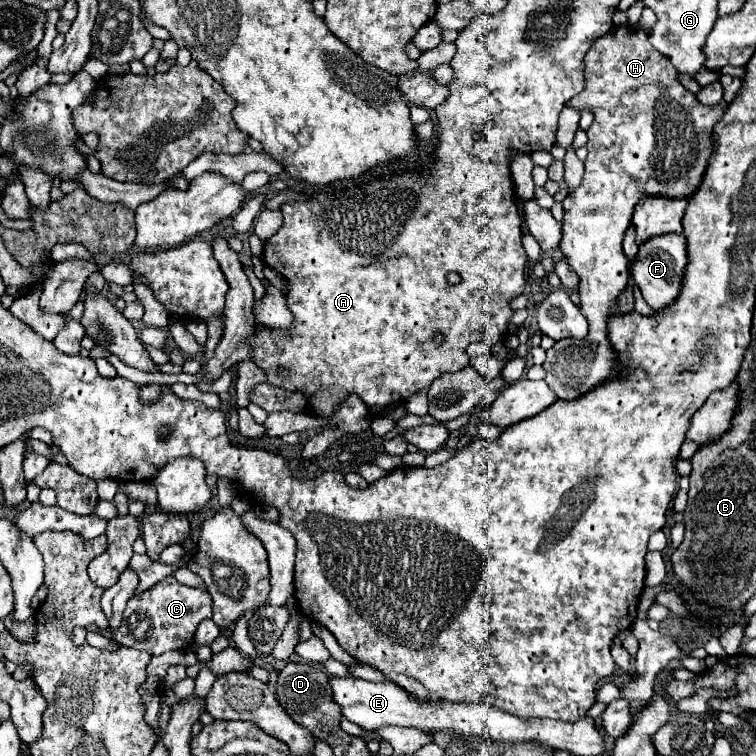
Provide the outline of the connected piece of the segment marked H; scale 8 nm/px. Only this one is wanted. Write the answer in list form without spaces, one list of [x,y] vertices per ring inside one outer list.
[[[614,27],[608,35],[596,39],[584,57],[586,87],[582,93],[570,99],[570,105],[576,109],[592,109],[594,123],[586,131],[588,157],[584,161],[584,179],[578,189],[568,191],[568,197],[562,203],[564,235],[560,243],[564,259],[580,279],[580,311],[588,319],[590,331],[584,339],[558,341],[552,349],[548,349],[548,357],[544,361],[546,383],[560,399],[566,401],[578,399],[580,395],[586,395],[586,391],[594,391],[600,383],[616,379],[624,373],[616,351],[608,343],[608,319],[622,313],[618,309],[618,295],[626,289],[630,279],[628,259],[622,251],[622,239],[630,225],[634,207],[648,195],[664,195],[666,199],[688,199],[694,195],[714,151],[714,123],[720,121],[726,111],[722,105],[702,105],[694,93],[682,87],[676,79],[676,69],[672,63],[668,63],[668,57],[652,49],[644,31],[634,33],[634,39],[636,41],[632,41],[632,27]]]

